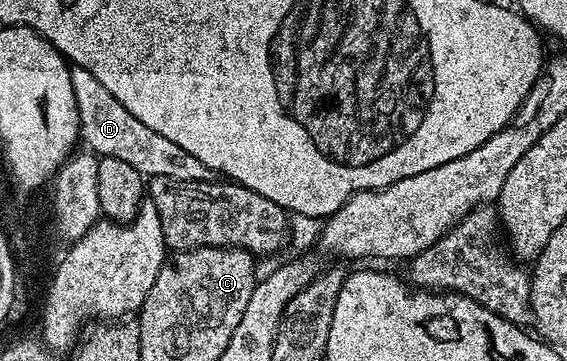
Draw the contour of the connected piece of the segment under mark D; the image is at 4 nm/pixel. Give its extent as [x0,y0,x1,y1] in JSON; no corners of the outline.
[70,66,210,182]

